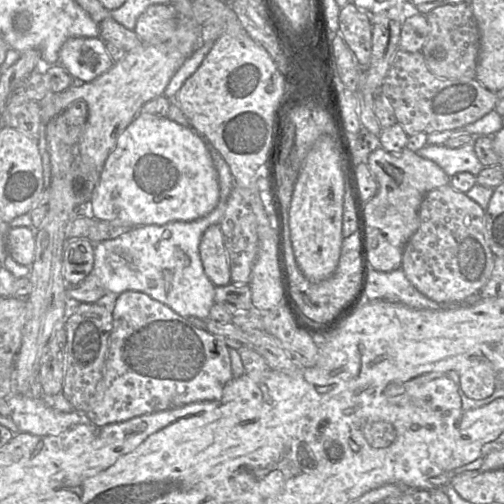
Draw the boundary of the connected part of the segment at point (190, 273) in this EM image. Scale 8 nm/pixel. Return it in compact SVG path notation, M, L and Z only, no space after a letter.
M206 141L206 144L217 171L220 186L220 198L215 209L206 216L193 221L172 221L163 225L136 226L116 238L93 243L94 264L90 272L90 274L97 277L106 290L106 294L121 294L129 290L143 292L167 305L180 316L190 318L190 321L200 329L206 329L206 321L210 319L210 310L215 303L216 286L204 272L199 245L205 230L211 225L218 225L220 223L224 215L227 199L235 186L235 180L226 161L211 143Z

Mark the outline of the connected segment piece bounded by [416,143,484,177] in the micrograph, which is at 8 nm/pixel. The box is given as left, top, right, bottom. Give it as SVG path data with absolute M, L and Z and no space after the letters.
M473 143L458 148L427 144L416 153L434 161L449 177L460 172L470 172L477 176L484 168L475 154Z

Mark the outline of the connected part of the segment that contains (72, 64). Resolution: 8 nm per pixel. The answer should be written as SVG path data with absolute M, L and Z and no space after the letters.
M71 37L60 48L58 63L76 83L90 82L113 65L100 37Z

